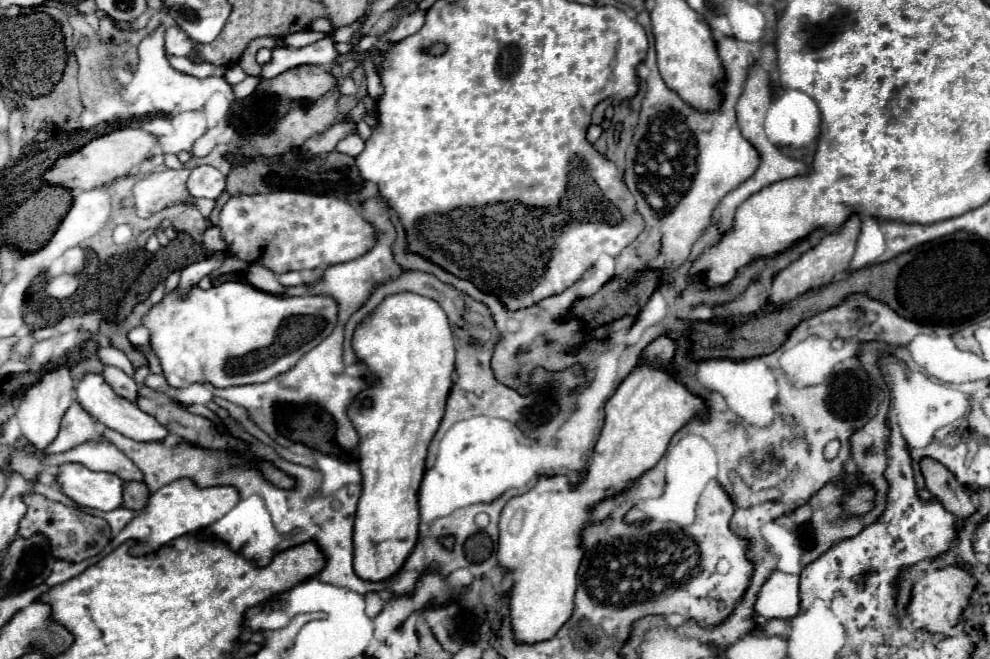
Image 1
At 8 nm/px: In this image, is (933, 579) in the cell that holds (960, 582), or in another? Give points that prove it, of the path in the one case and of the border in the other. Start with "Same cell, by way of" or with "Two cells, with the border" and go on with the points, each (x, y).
Same cell, by way of (946, 579)

